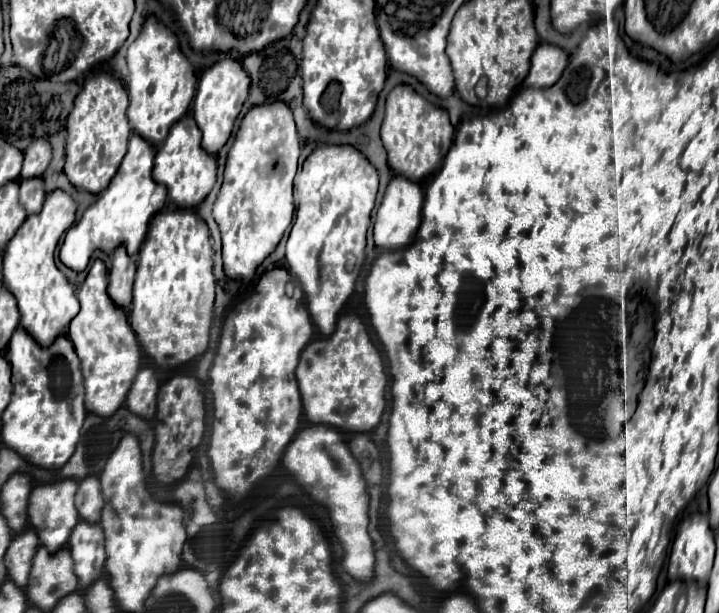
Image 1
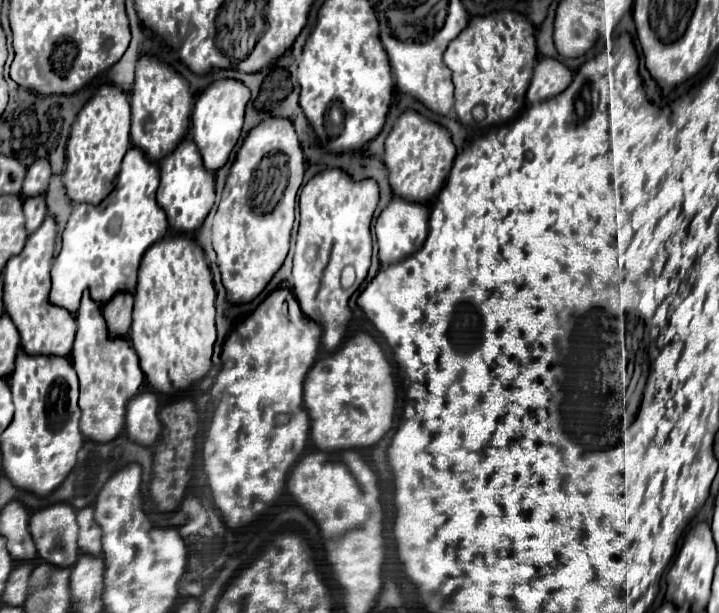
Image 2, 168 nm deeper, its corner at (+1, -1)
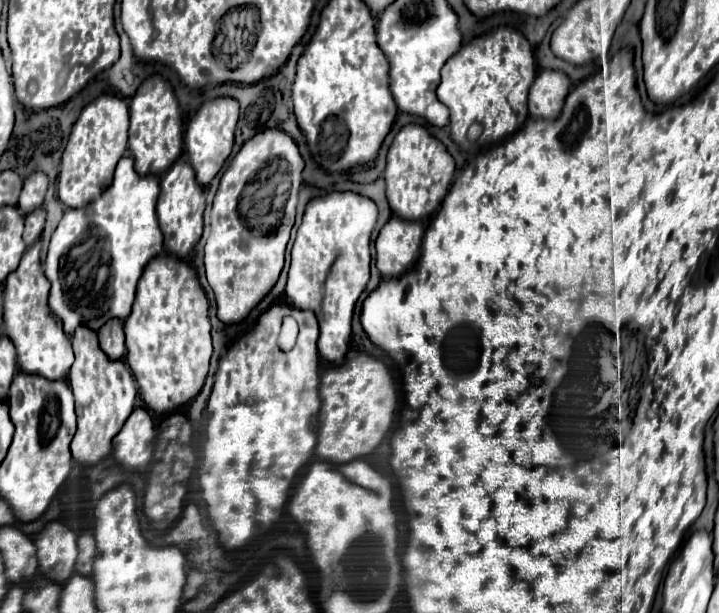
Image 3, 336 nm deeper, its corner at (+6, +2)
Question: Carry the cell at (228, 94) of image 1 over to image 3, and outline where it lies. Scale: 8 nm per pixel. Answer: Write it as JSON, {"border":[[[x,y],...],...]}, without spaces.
{"border":[[[219,97],[203,103],[201,109],[191,119],[185,131],[185,153],[187,153],[187,163],[195,169],[195,179],[199,185],[207,187],[213,181],[213,177],[221,171],[225,159],[231,155],[237,119],[239,119],[237,101],[233,101],[231,97]]]}

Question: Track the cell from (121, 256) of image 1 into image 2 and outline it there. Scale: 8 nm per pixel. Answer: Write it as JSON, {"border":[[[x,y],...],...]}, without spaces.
{"border":[[[116,292],[112,300],[108,300],[102,308],[104,318],[108,322],[108,330],[114,336],[126,336],[132,324],[132,306],[134,294],[132,292]]]}

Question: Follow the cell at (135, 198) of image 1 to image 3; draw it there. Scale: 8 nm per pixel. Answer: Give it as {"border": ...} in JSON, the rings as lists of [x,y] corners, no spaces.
{"border":[[[123,157],[117,163],[115,175],[107,191],[101,193],[91,205],[79,209],[67,209],[59,227],[55,229],[49,253],[45,259],[45,275],[51,281],[49,307],[63,321],[63,331],[73,335],[79,325],[89,327],[91,331],[99,331],[107,321],[119,319],[125,321],[131,313],[137,281],[143,275],[145,265],[161,255],[163,251],[163,235],[157,221],[157,197],[159,197],[159,177],[141,177],[133,169],[133,159]]]}

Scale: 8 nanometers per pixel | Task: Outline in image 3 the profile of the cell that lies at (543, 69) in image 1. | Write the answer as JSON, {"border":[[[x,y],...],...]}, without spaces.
{"border":[[[539,71],[529,89],[529,115],[535,119],[557,119],[561,115],[571,81],[561,71]]]}

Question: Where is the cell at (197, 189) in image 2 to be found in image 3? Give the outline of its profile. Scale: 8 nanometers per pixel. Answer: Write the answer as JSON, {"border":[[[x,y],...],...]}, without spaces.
{"border":[[[179,159],[163,177],[161,177],[161,195],[157,201],[159,225],[165,237],[165,251],[175,255],[177,259],[187,259],[201,239],[203,233],[203,211],[205,211],[205,195],[203,189],[195,181],[195,173],[185,159]]]}

